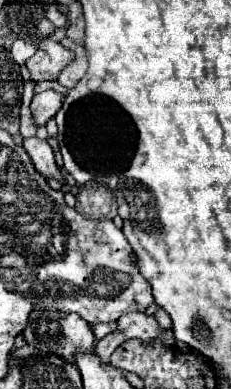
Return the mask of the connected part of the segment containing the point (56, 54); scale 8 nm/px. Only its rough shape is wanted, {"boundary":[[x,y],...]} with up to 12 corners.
{"boundary":[[46,40],[26,62],[32,80],[58,80],[74,60],[60,42]]}

